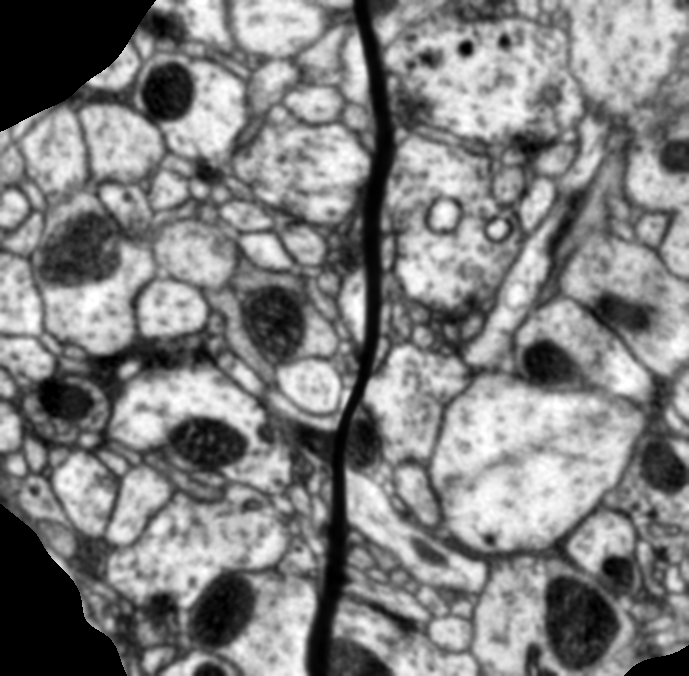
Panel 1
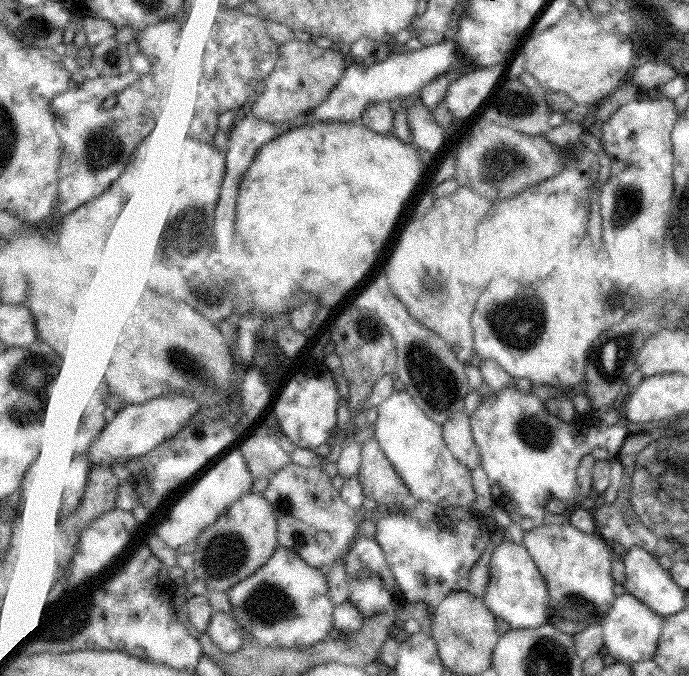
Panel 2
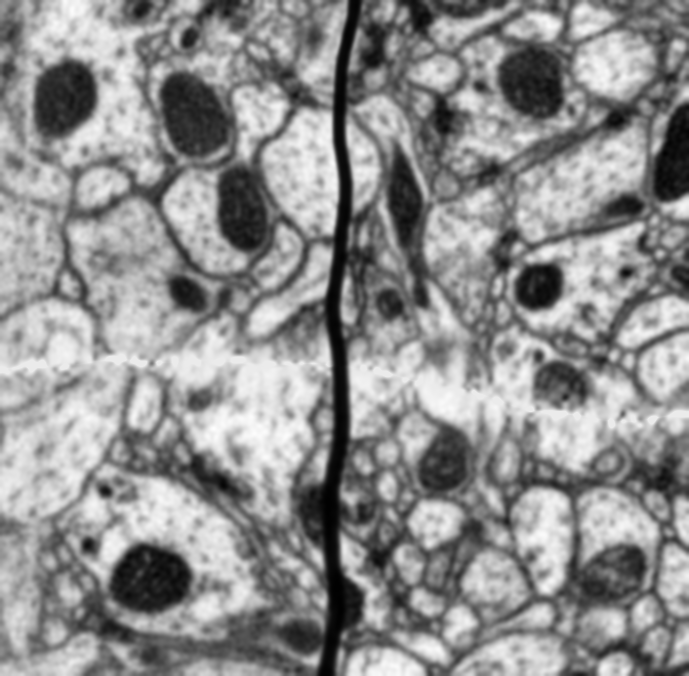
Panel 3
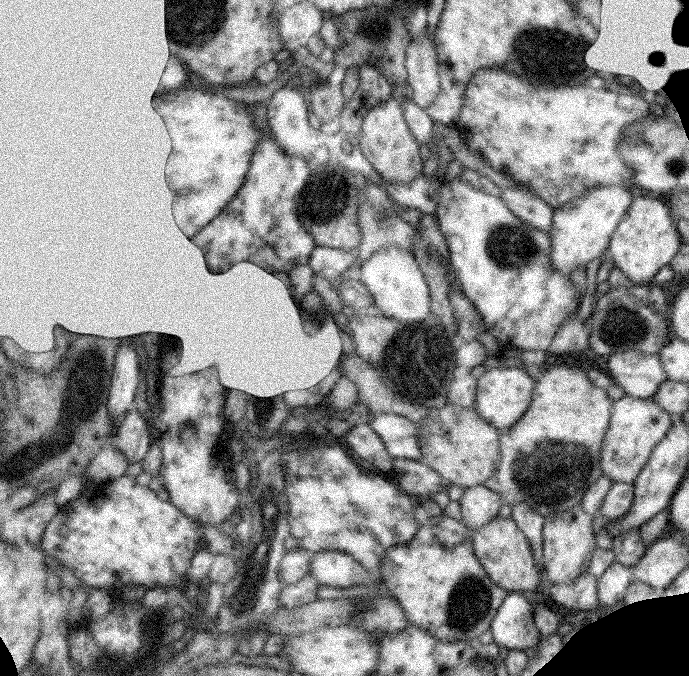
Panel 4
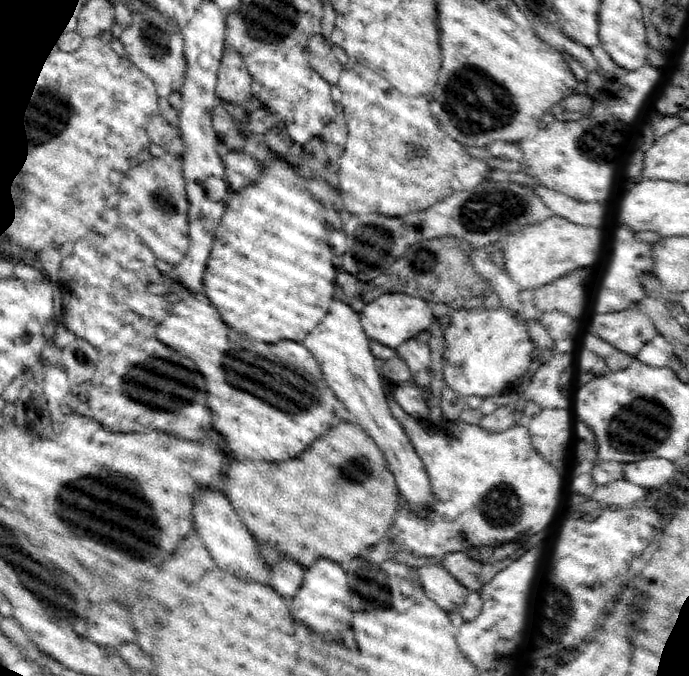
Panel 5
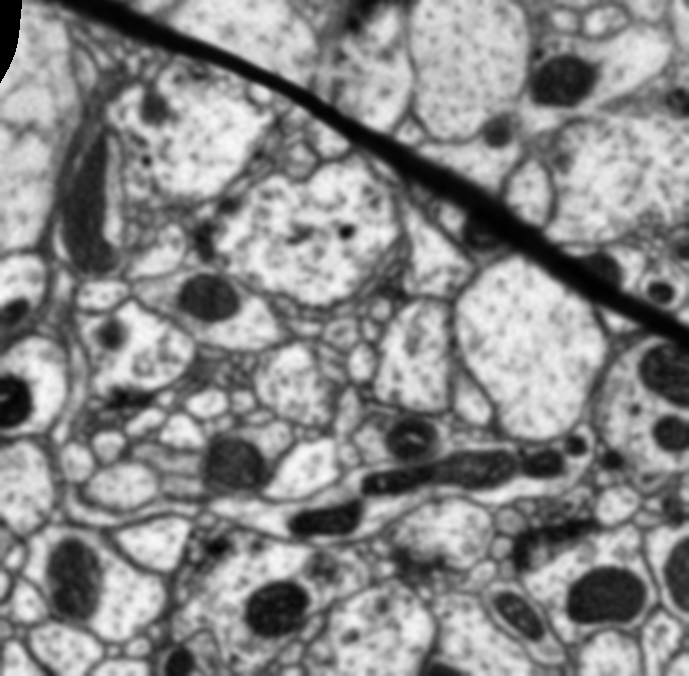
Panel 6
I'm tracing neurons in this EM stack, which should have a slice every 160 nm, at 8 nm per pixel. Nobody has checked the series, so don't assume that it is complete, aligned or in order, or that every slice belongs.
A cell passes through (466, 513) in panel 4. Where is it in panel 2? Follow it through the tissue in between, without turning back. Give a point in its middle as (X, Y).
(420, 667)

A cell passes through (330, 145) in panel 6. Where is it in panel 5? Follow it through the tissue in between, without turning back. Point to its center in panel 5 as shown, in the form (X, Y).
(440, 584)

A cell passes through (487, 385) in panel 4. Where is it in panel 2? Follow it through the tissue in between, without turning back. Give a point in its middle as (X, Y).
(518, 591)

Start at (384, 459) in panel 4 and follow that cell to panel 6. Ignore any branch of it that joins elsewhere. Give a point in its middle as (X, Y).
(210, 402)

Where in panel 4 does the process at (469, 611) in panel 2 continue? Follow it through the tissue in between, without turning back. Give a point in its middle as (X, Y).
(466, 449)

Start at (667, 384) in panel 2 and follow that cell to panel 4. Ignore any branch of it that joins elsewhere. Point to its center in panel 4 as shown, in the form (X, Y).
(647, 241)

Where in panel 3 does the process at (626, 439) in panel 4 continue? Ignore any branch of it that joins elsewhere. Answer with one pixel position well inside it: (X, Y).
(685, 578)

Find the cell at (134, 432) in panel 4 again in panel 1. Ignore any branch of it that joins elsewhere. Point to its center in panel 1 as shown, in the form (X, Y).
(506, 185)

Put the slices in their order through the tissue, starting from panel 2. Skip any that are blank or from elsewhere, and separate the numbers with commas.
2, 5, 3, 6, 1, 4

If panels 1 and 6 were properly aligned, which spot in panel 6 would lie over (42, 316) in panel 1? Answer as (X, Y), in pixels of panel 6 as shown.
(97, 626)

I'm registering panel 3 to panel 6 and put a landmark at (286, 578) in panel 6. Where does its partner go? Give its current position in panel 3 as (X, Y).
(523, 382)

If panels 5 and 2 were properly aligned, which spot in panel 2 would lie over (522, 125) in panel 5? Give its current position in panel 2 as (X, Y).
(515, 355)

